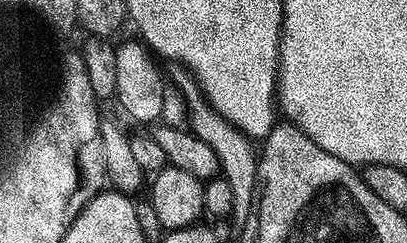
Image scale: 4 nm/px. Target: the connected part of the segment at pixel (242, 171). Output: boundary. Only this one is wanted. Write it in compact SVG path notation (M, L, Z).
M169 62L167 74L172 85L174 82L181 89L182 96L185 97L185 106L189 109L188 129L192 130L195 136L199 136L199 140L204 140L210 148L214 149L215 156L221 165L220 173L227 180L227 184L231 184L231 192L235 195L232 221L244 224L253 210L253 199L257 192L257 159L259 154L254 143L239 128L232 126L230 122L213 110L209 102L206 101L205 95L201 93L201 88L193 75L180 62Z

